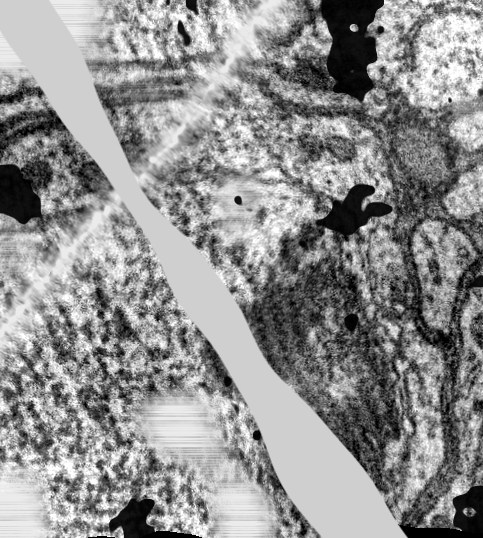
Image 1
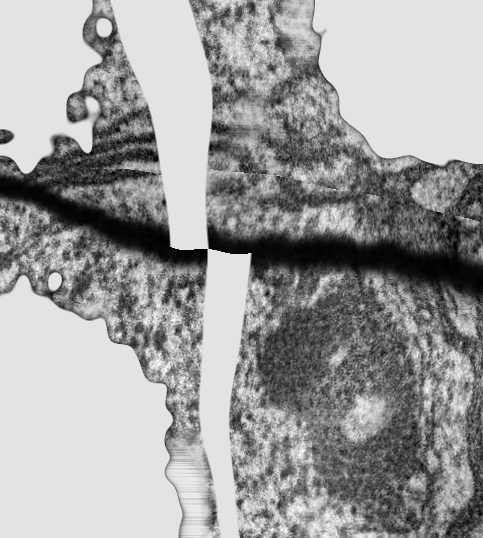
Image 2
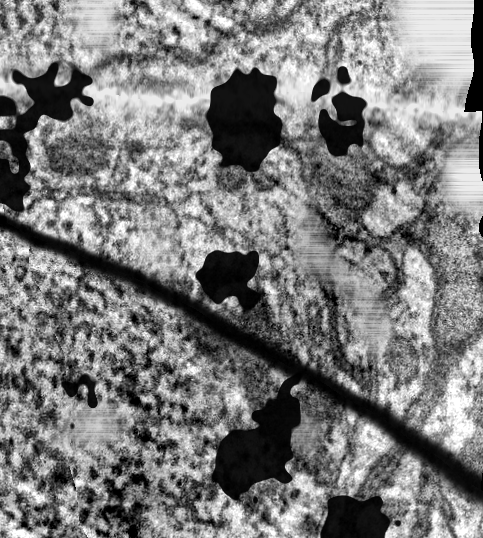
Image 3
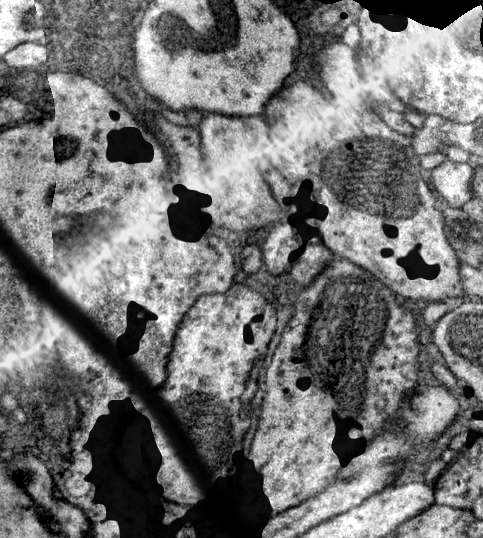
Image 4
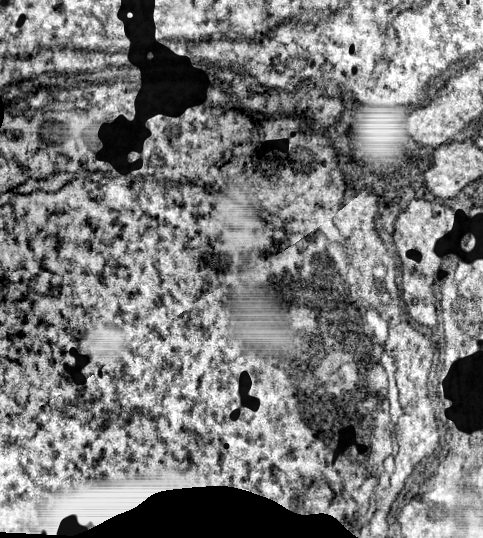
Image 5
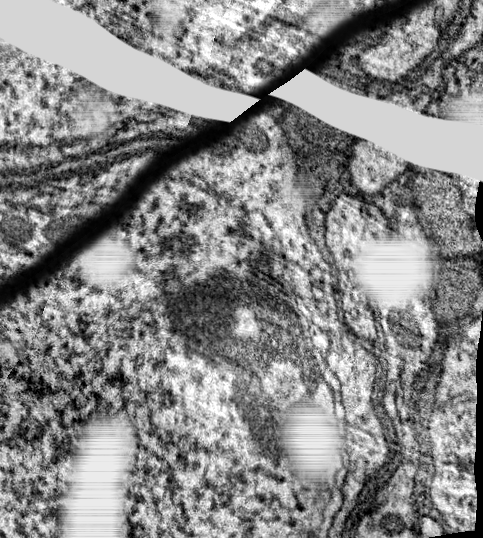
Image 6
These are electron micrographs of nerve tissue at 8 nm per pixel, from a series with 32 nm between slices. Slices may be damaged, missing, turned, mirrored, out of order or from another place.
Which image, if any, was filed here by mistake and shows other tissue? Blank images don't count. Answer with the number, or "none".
4

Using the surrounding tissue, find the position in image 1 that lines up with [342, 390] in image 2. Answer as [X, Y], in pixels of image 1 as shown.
[320, 363]

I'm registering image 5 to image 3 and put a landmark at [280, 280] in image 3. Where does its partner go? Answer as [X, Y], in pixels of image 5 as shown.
[347, 243]

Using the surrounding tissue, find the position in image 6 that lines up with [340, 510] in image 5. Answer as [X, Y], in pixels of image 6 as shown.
[295, 530]

